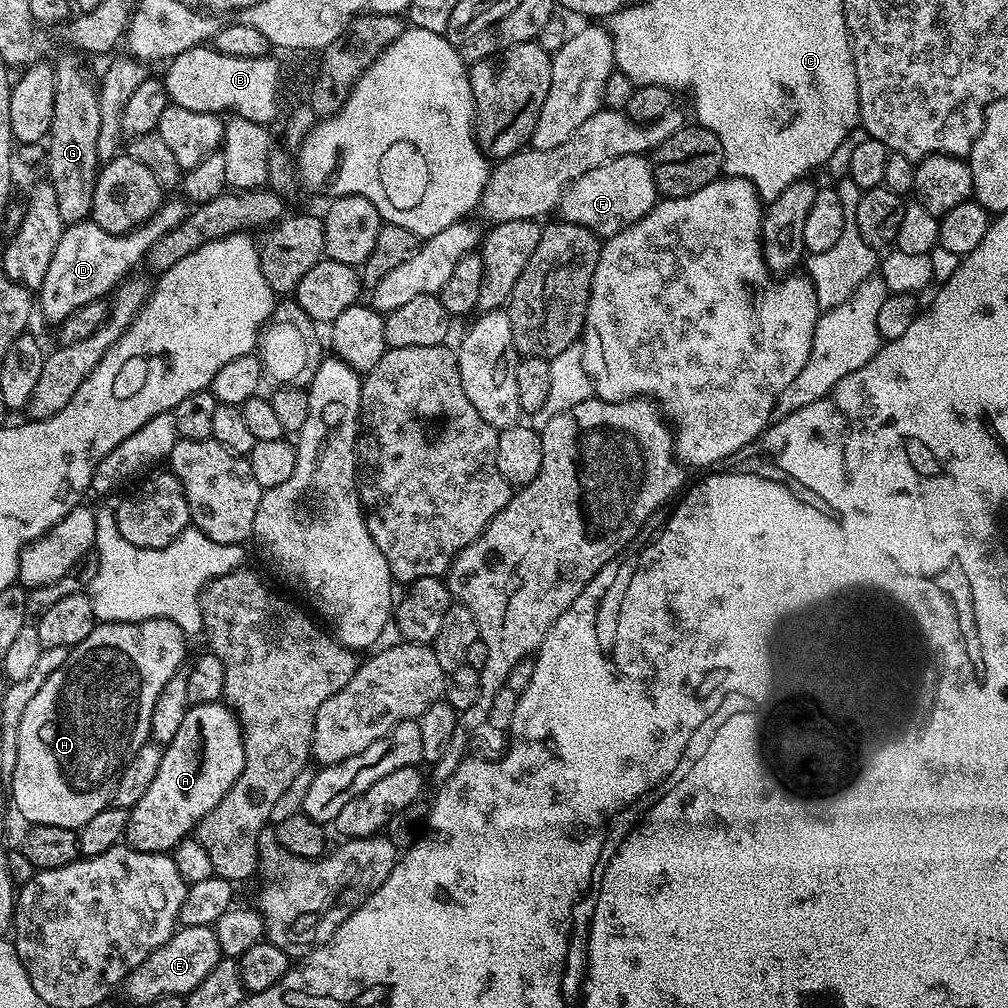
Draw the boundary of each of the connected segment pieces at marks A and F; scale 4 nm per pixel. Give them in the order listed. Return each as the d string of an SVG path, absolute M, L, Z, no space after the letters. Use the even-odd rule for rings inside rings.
M223 702L215 704L193 704L182 718L182 726L178 734L164 748L162 766L158 766L158 774L146 794L130 809L128 814L128 831L126 843L129 848L137 848L143 852L171 853L181 840L187 840L196 831L196 825L226 798L230 786L238 782L238 774L242 774L244 765L244 733L236 719L235 712Z
M623 156L602 166L594 166L594 170L582 174L582 178L572 183L562 194L558 216L571 224L586 226L601 238L607 238L641 220L657 203L658 193L649 157Z

